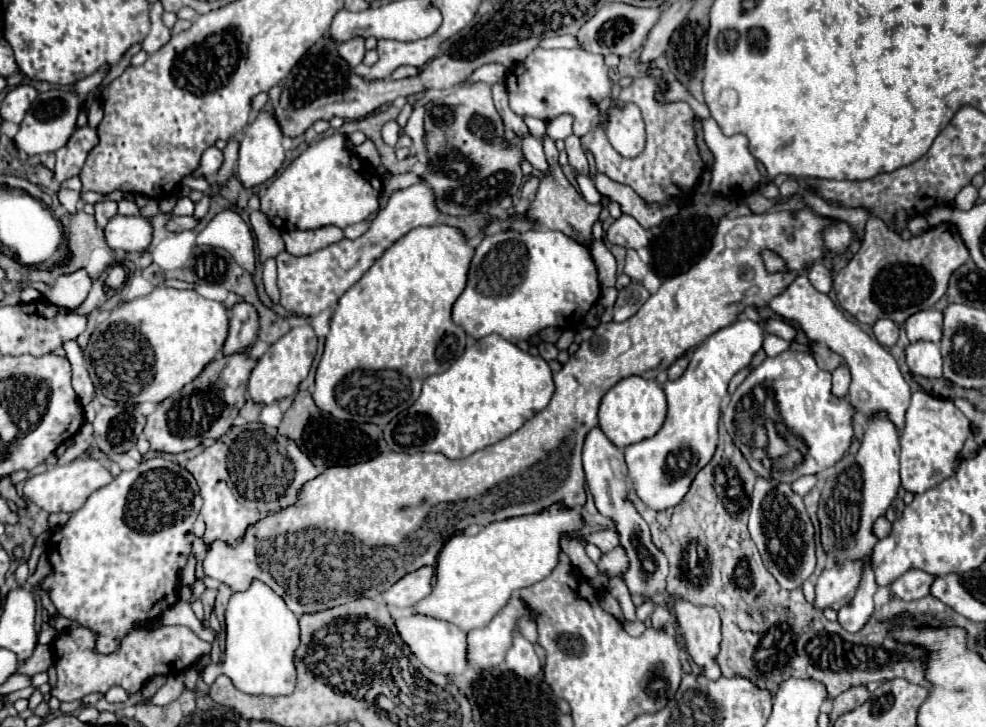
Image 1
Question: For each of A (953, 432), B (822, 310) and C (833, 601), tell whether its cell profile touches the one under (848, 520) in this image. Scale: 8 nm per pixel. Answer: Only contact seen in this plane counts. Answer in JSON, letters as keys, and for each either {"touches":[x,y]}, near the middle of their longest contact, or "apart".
{"A":{"touches":[898,459]},"B":{"touches":[888,419]},"C":{"touches":[858,582]}}

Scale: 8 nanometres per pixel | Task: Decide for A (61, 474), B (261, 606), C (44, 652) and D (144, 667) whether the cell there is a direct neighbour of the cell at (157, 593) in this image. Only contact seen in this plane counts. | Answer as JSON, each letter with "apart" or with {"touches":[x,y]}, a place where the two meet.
{"A":{"touches":[92,493]},"B":"apart","C":"apart","D":{"touches":[93,639]}}

